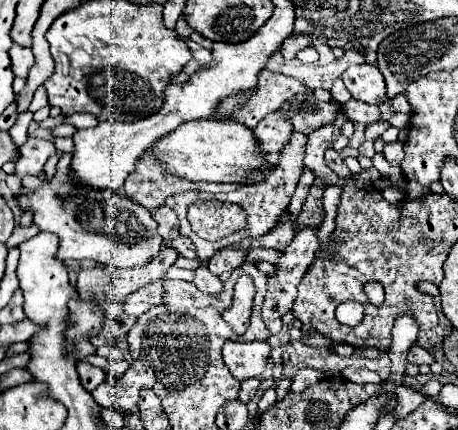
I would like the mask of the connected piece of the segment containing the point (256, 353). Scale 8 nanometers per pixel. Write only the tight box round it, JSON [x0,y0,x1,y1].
[222,340,272,380]

